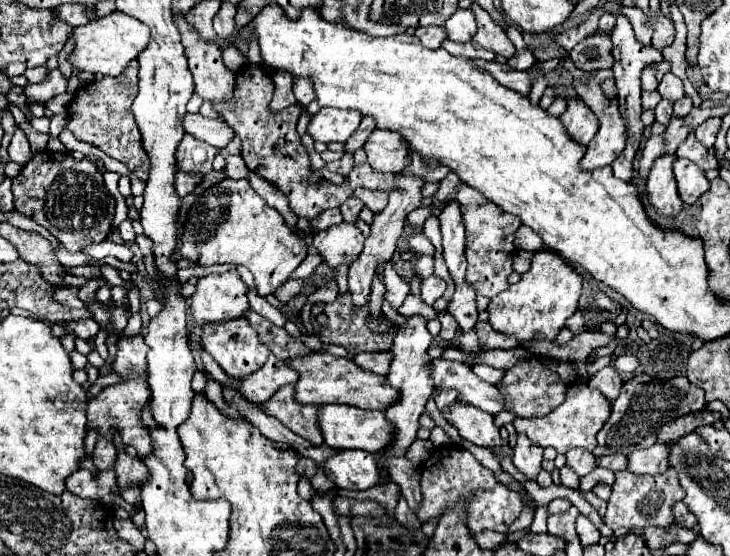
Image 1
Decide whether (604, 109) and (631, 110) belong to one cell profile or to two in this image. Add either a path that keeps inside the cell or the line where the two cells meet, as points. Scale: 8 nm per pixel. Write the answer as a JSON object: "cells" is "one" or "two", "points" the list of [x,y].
{"cells":"two","points":[[611,167],[612,162],[624,150],[626,143],[626,127],[621,117],[621,111],[619,111],[617,99]]}

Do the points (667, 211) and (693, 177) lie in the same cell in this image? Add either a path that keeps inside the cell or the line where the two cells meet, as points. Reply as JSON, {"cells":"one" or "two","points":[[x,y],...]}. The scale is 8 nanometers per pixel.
{"cells":"two","points":[[677,187],[678,194],[680,195],[682,202],[685,202],[685,205]]}

